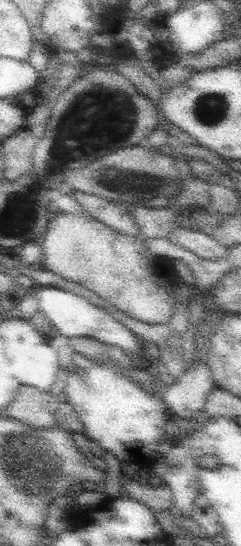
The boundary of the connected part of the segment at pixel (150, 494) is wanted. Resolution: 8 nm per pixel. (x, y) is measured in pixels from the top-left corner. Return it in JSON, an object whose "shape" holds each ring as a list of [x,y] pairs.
{"shape":[[[121,481],[121,493],[127,493],[133,497],[133,501],[139,501],[151,509],[151,513],[161,513],[165,509],[173,509],[173,491],[169,487],[151,487],[151,485],[139,485],[135,481]]]}

